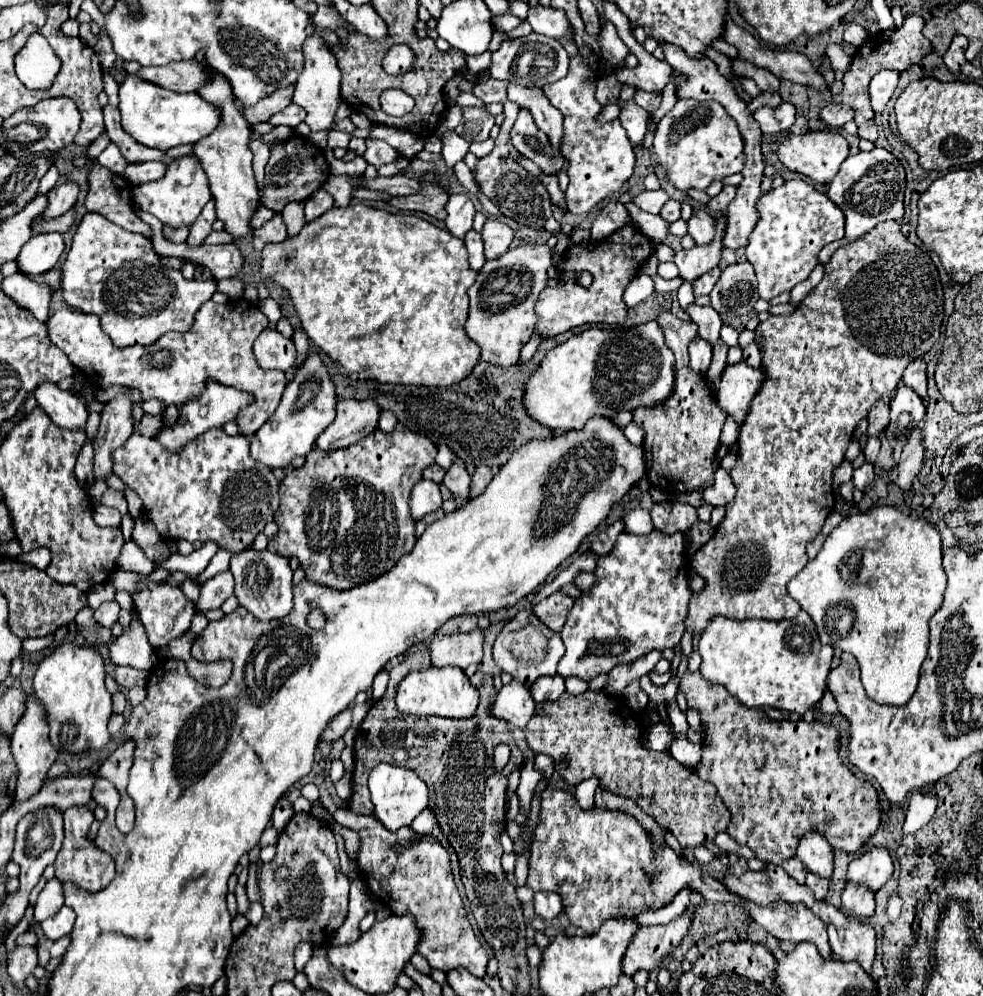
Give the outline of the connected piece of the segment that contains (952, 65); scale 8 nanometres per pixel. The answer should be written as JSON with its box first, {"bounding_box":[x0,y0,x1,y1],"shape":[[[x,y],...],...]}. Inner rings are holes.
{"bounding_box":[943,35,967,73],"shape":[[[955,35],[955,39],[951,41],[951,47],[943,55],[943,61],[951,73],[961,71],[961,67],[967,63],[965,49],[967,49],[967,39],[963,35]]]}

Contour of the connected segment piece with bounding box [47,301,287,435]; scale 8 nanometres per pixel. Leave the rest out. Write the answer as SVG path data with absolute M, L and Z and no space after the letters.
M207 301L195 313L191 331L179 335L163 335L159 343L151 347L127 347L115 349L109 335L103 333L99 319L81 311L61 309L51 315L49 339L65 351L71 363L97 387L123 385L137 389L143 399L159 399L163 405L175 405L181 409L187 401L203 395L207 381L217 381L239 391L253 395L253 403L247 405L235 417L241 435L253 435L277 409L281 393L287 385L283 371L259 369L253 355L253 341L267 327L267 317L255 303L249 301L227 301L223 305Z

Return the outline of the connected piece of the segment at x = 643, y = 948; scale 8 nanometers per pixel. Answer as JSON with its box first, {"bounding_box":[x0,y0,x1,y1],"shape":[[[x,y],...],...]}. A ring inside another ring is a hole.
{"bounding_box":[623,905,697,975],"shape":[[[697,905],[687,907],[687,911],[671,921],[669,925],[657,925],[657,927],[643,927],[635,941],[627,947],[627,953],[623,957],[623,973],[635,975],[637,971],[655,971],[659,963],[675,951],[675,947],[683,941],[685,933],[689,931],[693,913]]]}

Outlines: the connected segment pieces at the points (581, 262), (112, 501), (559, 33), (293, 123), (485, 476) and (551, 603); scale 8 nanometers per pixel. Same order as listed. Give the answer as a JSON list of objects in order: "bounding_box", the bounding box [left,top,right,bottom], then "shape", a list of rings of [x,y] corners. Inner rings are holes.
[{"bounding_box":[535,225,653,337],"shape":[[[633,225],[615,231],[613,235],[609,235],[607,239],[603,239],[601,243],[593,243],[593,241],[591,241],[591,243],[581,243],[581,245],[569,249],[567,255],[559,261],[561,285],[559,285],[559,287],[547,287],[547,289],[543,289],[541,295],[539,295],[539,301],[537,301],[537,307],[535,307],[535,313],[537,313],[537,317],[539,317],[539,323],[537,323],[535,333],[539,333],[541,337],[555,337],[555,335],[559,335],[559,333],[563,333],[563,331],[569,331],[569,329],[573,329],[573,327],[581,327],[581,325],[585,325],[585,323],[609,323],[609,325],[613,325],[613,323],[623,323],[623,321],[627,319],[627,305],[625,305],[623,299],[621,299],[621,297],[623,297],[623,291],[625,291],[627,283],[637,275],[641,263],[643,263],[651,253],[653,253],[653,249],[651,249],[649,239],[647,239],[645,235],[641,235],[641,233],[637,231],[637,227],[633,227]],[[635,245],[639,247],[637,253],[635,253],[639,259],[627,257],[627,255],[633,253],[633,247],[635,247]],[[581,271],[589,271],[589,273],[593,275],[593,285],[587,287],[587,289],[585,289],[585,287],[579,287],[579,285],[575,283],[575,275],[581,273]]]},{"bounding_box":[101,489,127,515],"shape":[[[107,489],[107,491],[103,493],[101,503],[103,503],[103,505],[107,505],[107,507],[115,507],[115,509],[119,509],[119,511],[121,511],[121,515],[125,515],[125,513],[127,513],[127,501],[125,501],[125,497],[123,497],[123,493],[121,493],[121,491]]]},{"bounding_box":[527,3,571,37],"shape":[[[541,3],[535,5],[535,7],[529,7],[529,15],[527,15],[527,21],[529,25],[533,27],[535,33],[539,35],[545,35],[545,37],[571,37],[571,23],[567,21],[565,13],[563,11],[557,11],[557,9],[551,9],[551,7],[543,7]]]},{"bounding_box":[269,103,305,129],"shape":[[[291,103],[285,111],[273,115],[269,123],[273,123],[273,125],[287,125],[287,127],[293,129],[293,127],[297,127],[303,119],[305,119],[305,109],[299,107],[299,105],[293,105],[293,103]]]},{"bounding_box":[471,467,493,497],"shape":[[[477,467],[473,473],[473,483],[471,483],[471,497],[477,497],[483,493],[483,489],[489,485],[489,481],[493,479],[493,473],[489,467]]]},{"bounding_box":[533,591,573,633],"shape":[[[555,591],[553,595],[549,595],[541,603],[537,603],[533,607],[533,613],[551,631],[559,633],[563,629],[563,623],[567,619],[567,613],[571,611],[571,607],[573,607],[573,599],[569,595],[565,595],[563,591]]]}]

